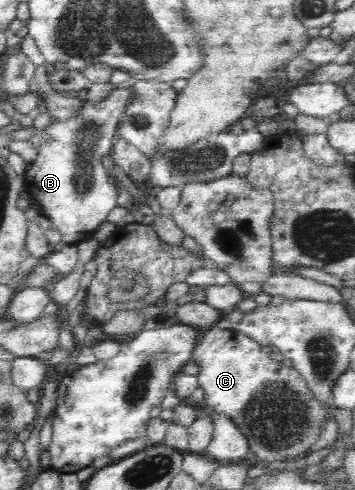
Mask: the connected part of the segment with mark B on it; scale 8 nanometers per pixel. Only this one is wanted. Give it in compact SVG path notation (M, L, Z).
M116 88L109 97L97 105L85 103L79 117L67 120L54 119L42 134L49 142L40 145L36 160L31 163L25 172L24 189L32 202L39 205L41 214L45 215L61 234L64 244L75 245L83 240L90 240L94 231L107 221L107 217L114 214L117 204L117 189L114 182L109 178L105 167L101 164L101 157L112 150L118 133L121 115L132 101L130 89Z

